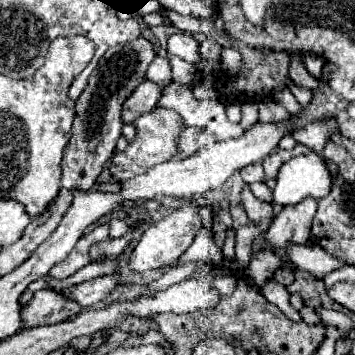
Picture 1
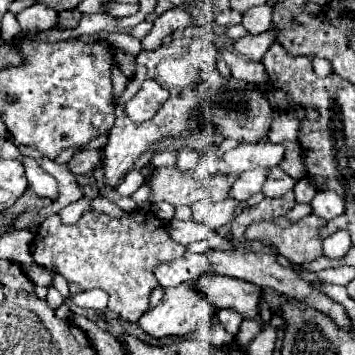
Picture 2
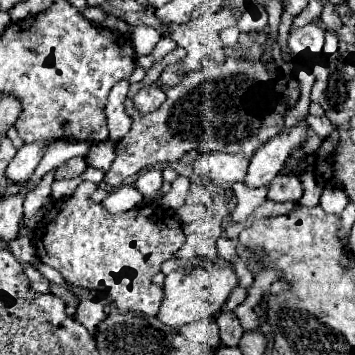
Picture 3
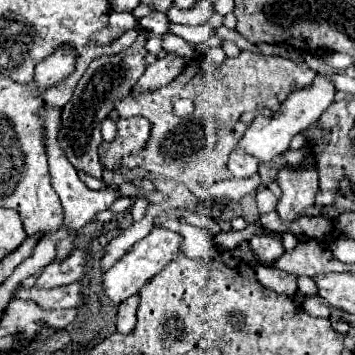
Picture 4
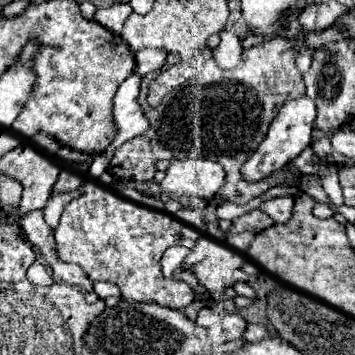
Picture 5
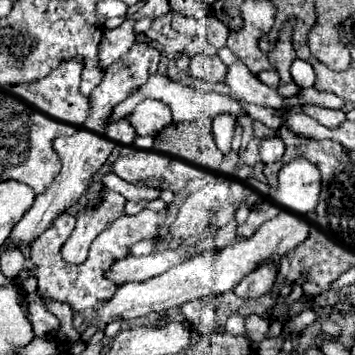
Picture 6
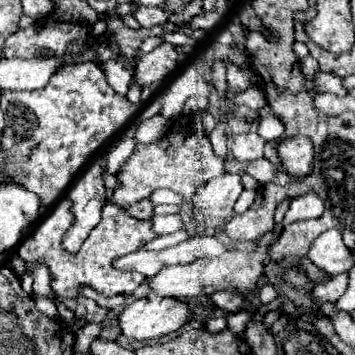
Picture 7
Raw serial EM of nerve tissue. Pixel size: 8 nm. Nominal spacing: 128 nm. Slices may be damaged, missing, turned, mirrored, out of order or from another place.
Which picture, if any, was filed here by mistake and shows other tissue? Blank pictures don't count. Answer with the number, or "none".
none

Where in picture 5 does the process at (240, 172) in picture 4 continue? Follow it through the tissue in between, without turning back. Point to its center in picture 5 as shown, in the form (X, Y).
(280, 209)

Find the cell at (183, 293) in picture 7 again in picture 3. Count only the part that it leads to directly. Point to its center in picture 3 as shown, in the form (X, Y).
(237, 297)

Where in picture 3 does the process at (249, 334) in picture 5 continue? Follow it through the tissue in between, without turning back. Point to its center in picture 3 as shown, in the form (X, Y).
(254, 344)

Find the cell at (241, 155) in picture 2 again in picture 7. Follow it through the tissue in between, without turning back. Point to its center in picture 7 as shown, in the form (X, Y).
(247, 148)

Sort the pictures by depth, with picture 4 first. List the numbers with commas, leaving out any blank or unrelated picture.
4, 1, 6, 7, 2, 3, 5

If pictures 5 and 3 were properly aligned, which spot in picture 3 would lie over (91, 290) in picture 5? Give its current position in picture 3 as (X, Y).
(79, 297)

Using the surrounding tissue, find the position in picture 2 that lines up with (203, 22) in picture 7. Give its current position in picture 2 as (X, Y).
(188, 6)

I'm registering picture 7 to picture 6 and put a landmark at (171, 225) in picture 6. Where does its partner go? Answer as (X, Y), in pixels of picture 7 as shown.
(160, 227)

